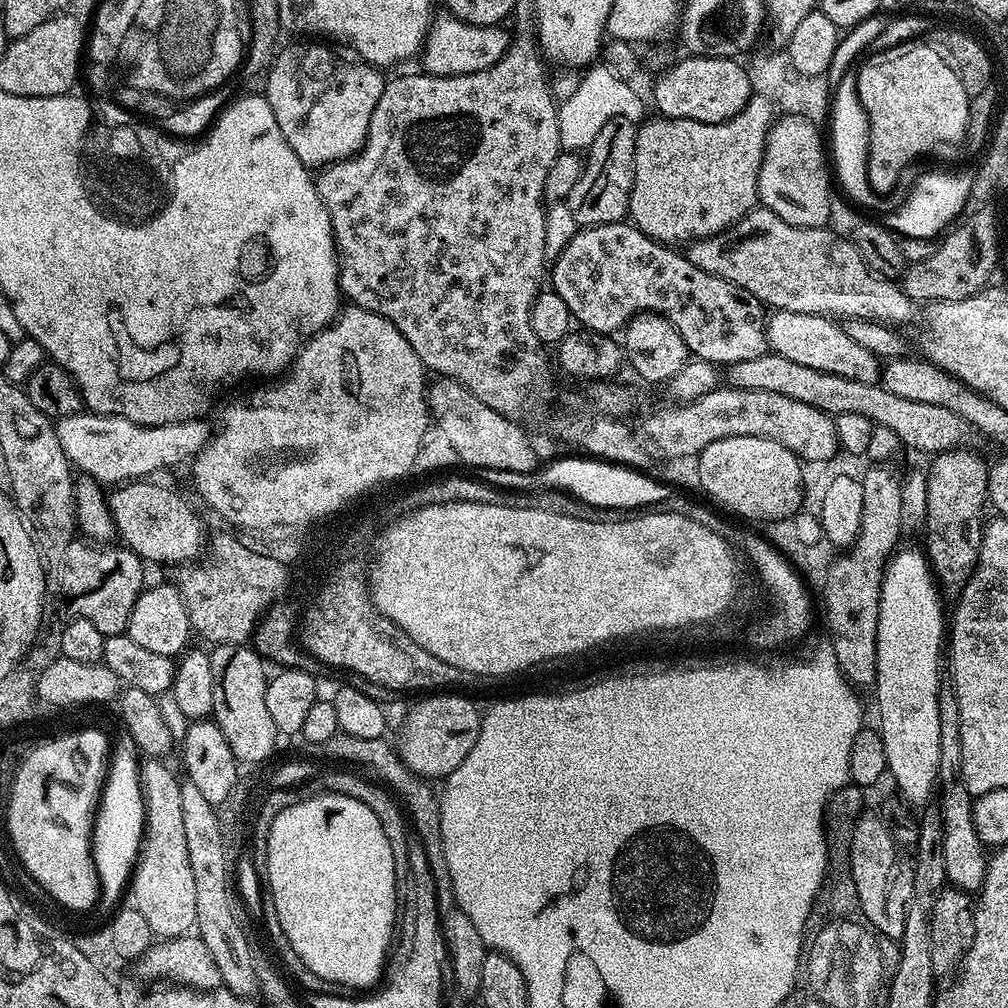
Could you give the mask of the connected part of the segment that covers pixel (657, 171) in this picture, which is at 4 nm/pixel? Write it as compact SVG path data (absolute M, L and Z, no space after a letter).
M753 94L748 100L748 105L734 118L730 118L721 124L707 124L706 122L694 122L686 118L670 118L669 116L657 115L656 120L645 119L637 127L636 141L634 142L634 174L632 175L632 189L630 190L630 202L628 203L628 216L631 223L635 224L640 231L645 232L652 240L672 242L668 240L691 241L693 238L715 236L717 232L725 231L732 227L737 220L741 220L750 209L758 204L758 170L762 166L762 154L764 143L768 137L768 131L772 128L772 121L777 119L778 111L772 105L768 94Z

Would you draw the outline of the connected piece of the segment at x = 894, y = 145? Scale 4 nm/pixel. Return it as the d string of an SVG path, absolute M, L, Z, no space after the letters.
M916 42L904 49L881 55L881 60L856 73L858 94L869 119L869 184L879 194L890 191L899 182L904 167L919 156L954 159L968 135L970 98L962 90L958 74L927 43Z

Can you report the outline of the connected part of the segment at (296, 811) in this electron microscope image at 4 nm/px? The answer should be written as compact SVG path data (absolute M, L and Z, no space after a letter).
M340 790L325 792L323 795L310 797L306 801L300 801L288 809L282 810L274 818L269 832L268 862L269 878L266 881L266 888L273 896L274 907L278 916L279 931L287 938L292 952L298 954L302 962L314 974L318 974L318 977L328 980L335 986L345 984L348 988L364 988L360 990L368 990L373 986L379 985L382 977L385 975L386 961L389 959L390 949L394 944L394 930L392 934L392 928L395 929L397 927L396 870L390 844L386 840L385 831L382 830L382 823L375 817L373 810L370 810L369 806L363 805L357 798L345 795Z

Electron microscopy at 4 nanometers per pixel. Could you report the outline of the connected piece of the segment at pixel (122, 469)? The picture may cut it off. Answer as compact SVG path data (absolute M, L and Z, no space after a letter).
M77 414L59 417L54 425L58 442L73 469L81 468L81 473L99 480L101 485L116 486L121 482L149 477L150 472L158 472L195 457L207 446L214 431L213 425L206 421L197 418L148 428L144 424L130 422L124 416Z

